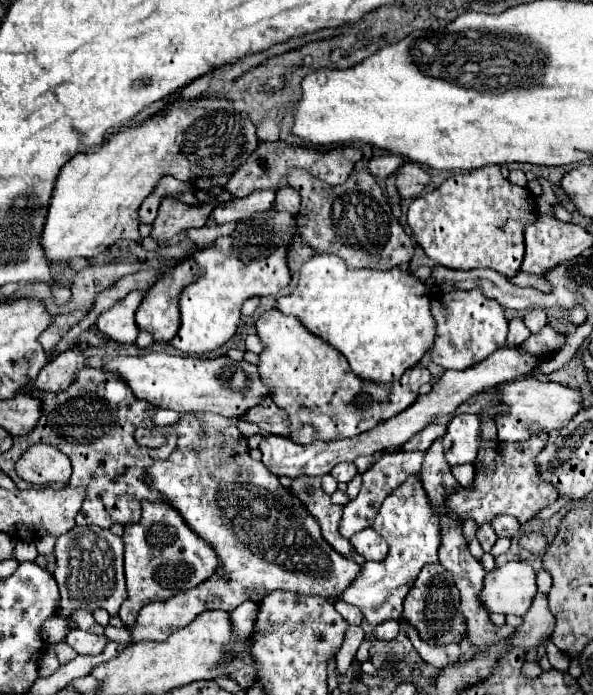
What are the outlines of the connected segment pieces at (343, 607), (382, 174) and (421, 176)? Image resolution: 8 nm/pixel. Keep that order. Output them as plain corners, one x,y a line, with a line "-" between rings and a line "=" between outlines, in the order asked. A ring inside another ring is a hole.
336,600
334,602
334,608
344,616
344,620
348,624
360,624
364,620
364,616
362,616
362,612
360,612
358,606
352,606
352,604
346,604
342,600
=
398,154
376,156
376,158
370,158
370,162
368,162
368,170
370,170
370,174
376,176
376,178
388,178
388,176
392,176
400,166
402,166
402,158
400,158
=
406,162
396,176
396,186
402,198
418,196
428,182
430,182
430,174
416,162

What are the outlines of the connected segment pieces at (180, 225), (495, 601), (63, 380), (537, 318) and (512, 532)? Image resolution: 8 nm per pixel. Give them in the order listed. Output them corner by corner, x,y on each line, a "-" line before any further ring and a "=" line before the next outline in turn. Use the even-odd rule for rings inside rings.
162,200
158,216
154,220
152,238
154,240
170,240
174,234
188,228
202,228
214,210
212,202
204,202
198,206
190,206
176,200
=
508,562
486,572
480,602
488,612
524,616
536,590
536,572
530,562
=
70,348
70,350
62,352
60,356
56,356
54,360
50,360
42,368
42,372
36,376
32,386
38,390
46,390
46,392
66,390
72,384
72,380
76,378
76,372
80,372
86,366
84,362
86,362
86,358
84,358
82,350
=
530,308
524,316
524,324
530,328
530,332
540,332
548,324
548,316
544,308
=
498,516
498,520
494,520
492,528
498,538
514,538
520,530
520,524
510,516

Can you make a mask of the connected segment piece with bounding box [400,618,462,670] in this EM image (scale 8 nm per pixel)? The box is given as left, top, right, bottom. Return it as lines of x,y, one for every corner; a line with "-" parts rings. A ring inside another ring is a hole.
400,618
400,622
406,626
406,634
412,642
412,646
420,652
422,660
426,664
432,664
438,670
444,670
448,666
454,666
460,660
460,646
458,644
450,644
450,646
428,646
424,640
420,640
418,632
414,632
414,628
410,628
410,624
406,624
406,620

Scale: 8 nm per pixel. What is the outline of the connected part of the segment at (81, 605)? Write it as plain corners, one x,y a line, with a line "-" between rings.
74,528
68,534
62,534
56,540
56,570
54,578
60,586
60,600
56,614
66,618
68,630
76,628
72,614
76,610
94,612
96,608
104,608
110,616
118,614
120,604
126,600
126,584
124,584
124,564
122,564
122,538
114,536
104,528

